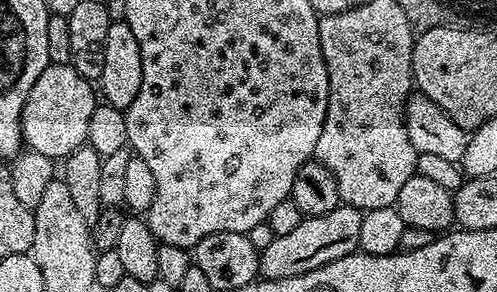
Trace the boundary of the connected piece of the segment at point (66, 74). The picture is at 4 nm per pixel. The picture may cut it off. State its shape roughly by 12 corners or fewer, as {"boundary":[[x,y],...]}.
{"boundary":[[48,63],[20,115],[23,143],[54,162],[86,144],[98,92]]}

